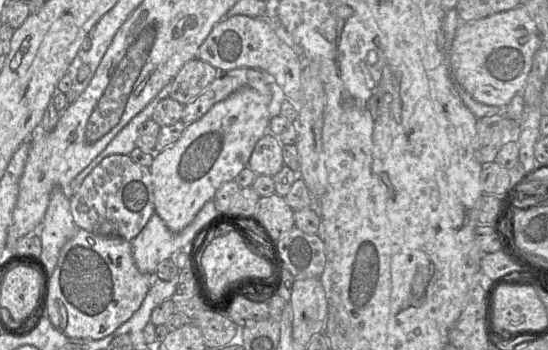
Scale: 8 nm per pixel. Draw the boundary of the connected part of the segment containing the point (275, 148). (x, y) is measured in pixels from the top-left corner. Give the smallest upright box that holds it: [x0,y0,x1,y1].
[248,133,284,177]

